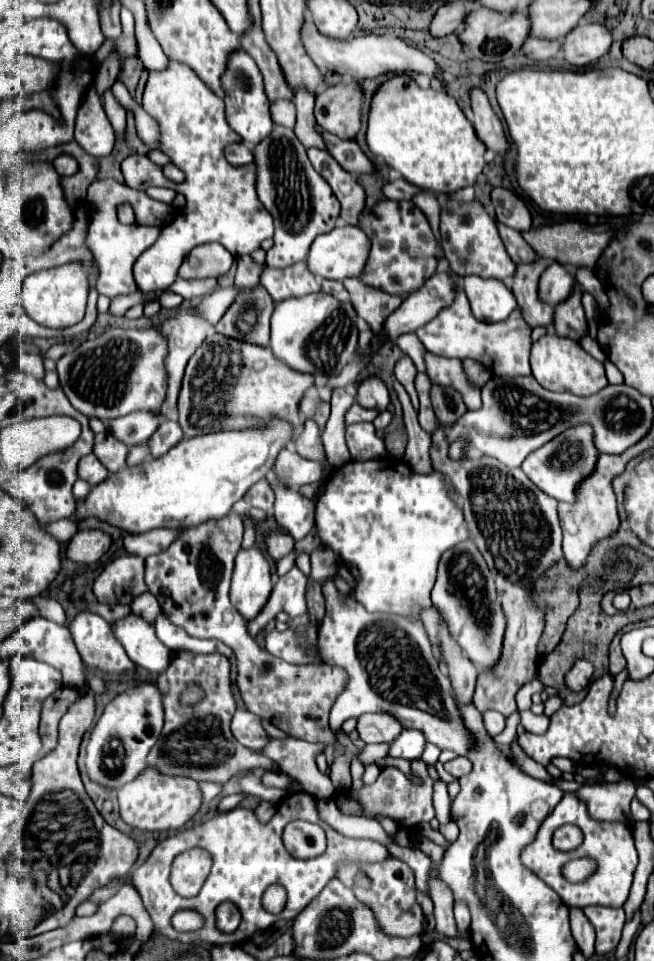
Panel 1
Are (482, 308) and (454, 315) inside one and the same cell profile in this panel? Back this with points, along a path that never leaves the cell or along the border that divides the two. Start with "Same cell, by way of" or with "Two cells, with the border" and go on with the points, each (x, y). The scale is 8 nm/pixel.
Two cells, with the border (462, 277), (465, 294), (469, 299), (473, 316), (477, 320), (500, 322), (501, 320), (506, 320), (511, 312), (518, 309)

